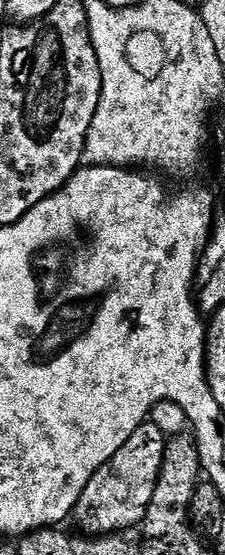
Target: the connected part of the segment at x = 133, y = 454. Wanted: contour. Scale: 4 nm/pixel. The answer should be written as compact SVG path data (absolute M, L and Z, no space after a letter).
M147 421L133 433L131 440L127 440L127 444L123 444L123 448L119 452L115 452L115 456L111 456L111 460L107 460L107 464L103 464L103 468L99 468L99 472L95 472L95 476L91 476L87 488L83 488L83 496L79 496L75 511L75 519L77 518L78 524L85 529L82 531L86 535L100 536L129 532L144 523L145 513L151 504L151 496L155 496L155 486L165 459L166 445L165 433L154 422Z

